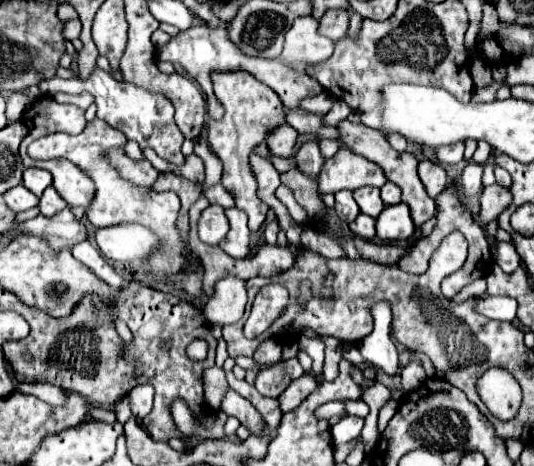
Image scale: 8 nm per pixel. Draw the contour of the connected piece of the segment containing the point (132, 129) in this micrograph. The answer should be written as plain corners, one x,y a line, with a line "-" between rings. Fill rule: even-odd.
95,68
85,80
81,78
63,80
55,76
51,80
41,82
39,88
45,96
57,94
57,92
67,92
67,94
91,92
95,96
97,116
105,120
109,126
121,130
129,140
135,140
139,148
153,148
161,158
173,164
181,164
185,160
185,156
181,154
181,144
185,138
173,120
173,104
157,92
133,86
129,82
117,82
109,72
99,70
99,68

